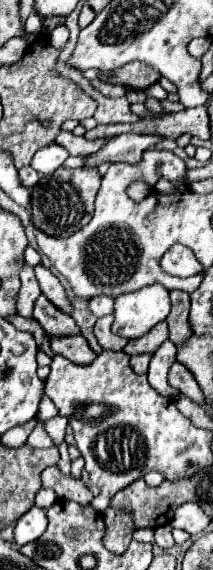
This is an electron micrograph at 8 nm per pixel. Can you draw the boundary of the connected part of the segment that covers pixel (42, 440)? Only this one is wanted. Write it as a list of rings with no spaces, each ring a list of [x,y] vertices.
[[[38,423],[38,425],[34,427],[34,431],[30,433],[30,437],[28,437],[28,445],[32,445],[32,447],[52,447],[54,443],[52,443],[52,439],[48,437],[48,433],[44,431],[42,423]]]

